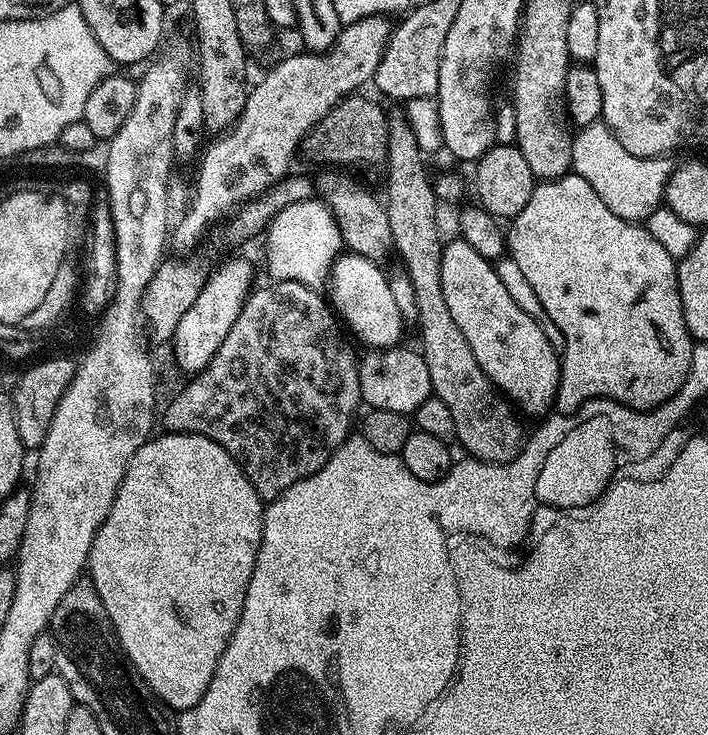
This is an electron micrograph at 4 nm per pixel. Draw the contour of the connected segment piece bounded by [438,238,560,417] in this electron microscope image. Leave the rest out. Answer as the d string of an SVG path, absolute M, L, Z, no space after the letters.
M453 238L445 246L444 253L441 256L439 253L438 256L444 306L448 309L452 321L458 326L458 330L462 330L462 338L468 344L468 349L472 351L476 366L484 373L489 384L503 393L521 413L529 412L532 416L543 417L553 407L556 383L560 380L557 349L544 337L543 327L537 320L533 316L527 316L511 300L511 296L506 293L495 273L486 267L488 266L483 257L478 255L465 240Z

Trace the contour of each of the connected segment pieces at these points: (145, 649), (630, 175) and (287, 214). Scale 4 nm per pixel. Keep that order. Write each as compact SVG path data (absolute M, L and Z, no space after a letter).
M160 434L155 438L148 438L141 443L140 447L133 452L132 457L128 459L128 467L124 470L124 477L120 480L120 487L116 490L116 497L112 499L112 509L109 510L108 516L101 524L100 529L96 531L96 536L92 540L92 545L88 551L88 562L86 565L86 572L88 572L92 577L90 577L90 583L93 588L96 589L98 598L102 602L102 606L106 610L108 615L108 621L112 623L112 631L120 645L124 649L124 653L128 655L128 661L132 663L133 668L136 669L140 674L141 681L145 685L147 683L170 707L176 708L175 710L183 710L186 708L193 708L193 706L199 702L202 698L202 694L206 694L206 690L210 686L210 682L214 678L216 673L216 667L218 662L222 658L222 654L226 650L228 645L228 639L232 637L232 631L235 630L236 624L240 621L240 611L244 605L244 595L248 589L248 583L250 582L250 574L254 570L254 562L256 561L256 555L260 549L260 533L262 531L262 501L260 495L254 490L254 486L251 482L244 477L244 473L241 472L240 467L237 466L236 461L228 455L222 446L218 446L210 438L205 436L193 436L191 434Z
M603 122L579 129L572 140L571 171L584 178L610 211L627 222L647 221L650 213L657 208L674 167L673 161L668 160L671 159L664 156L630 154Z
M309 198L293 204L290 210L280 212L280 214L271 221L270 227L267 229L267 232L269 231L268 272L274 279L293 280L296 284L316 284L323 276L325 279L326 269L329 267L330 261L342 248L337 222L329 209L328 212L315 198Z

